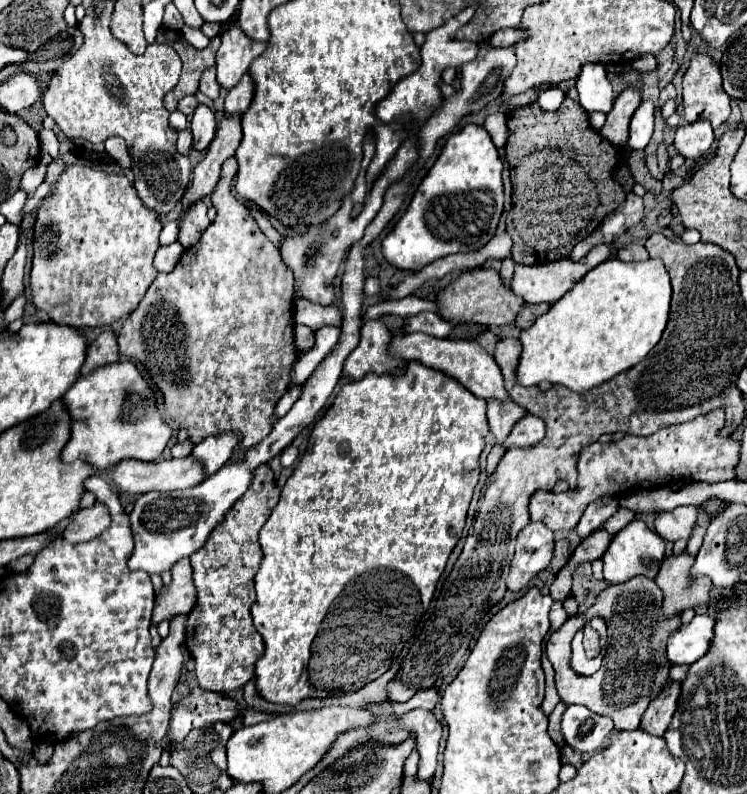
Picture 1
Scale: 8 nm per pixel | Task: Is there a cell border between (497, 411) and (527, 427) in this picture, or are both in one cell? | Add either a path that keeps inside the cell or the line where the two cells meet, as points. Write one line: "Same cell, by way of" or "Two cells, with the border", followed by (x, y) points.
Two cells, with the border (503, 444), (506, 441), (508, 434), (510, 434), (510, 432), (514, 429), (514, 426), (520, 421), (520, 418), (525, 417), (527, 413)

